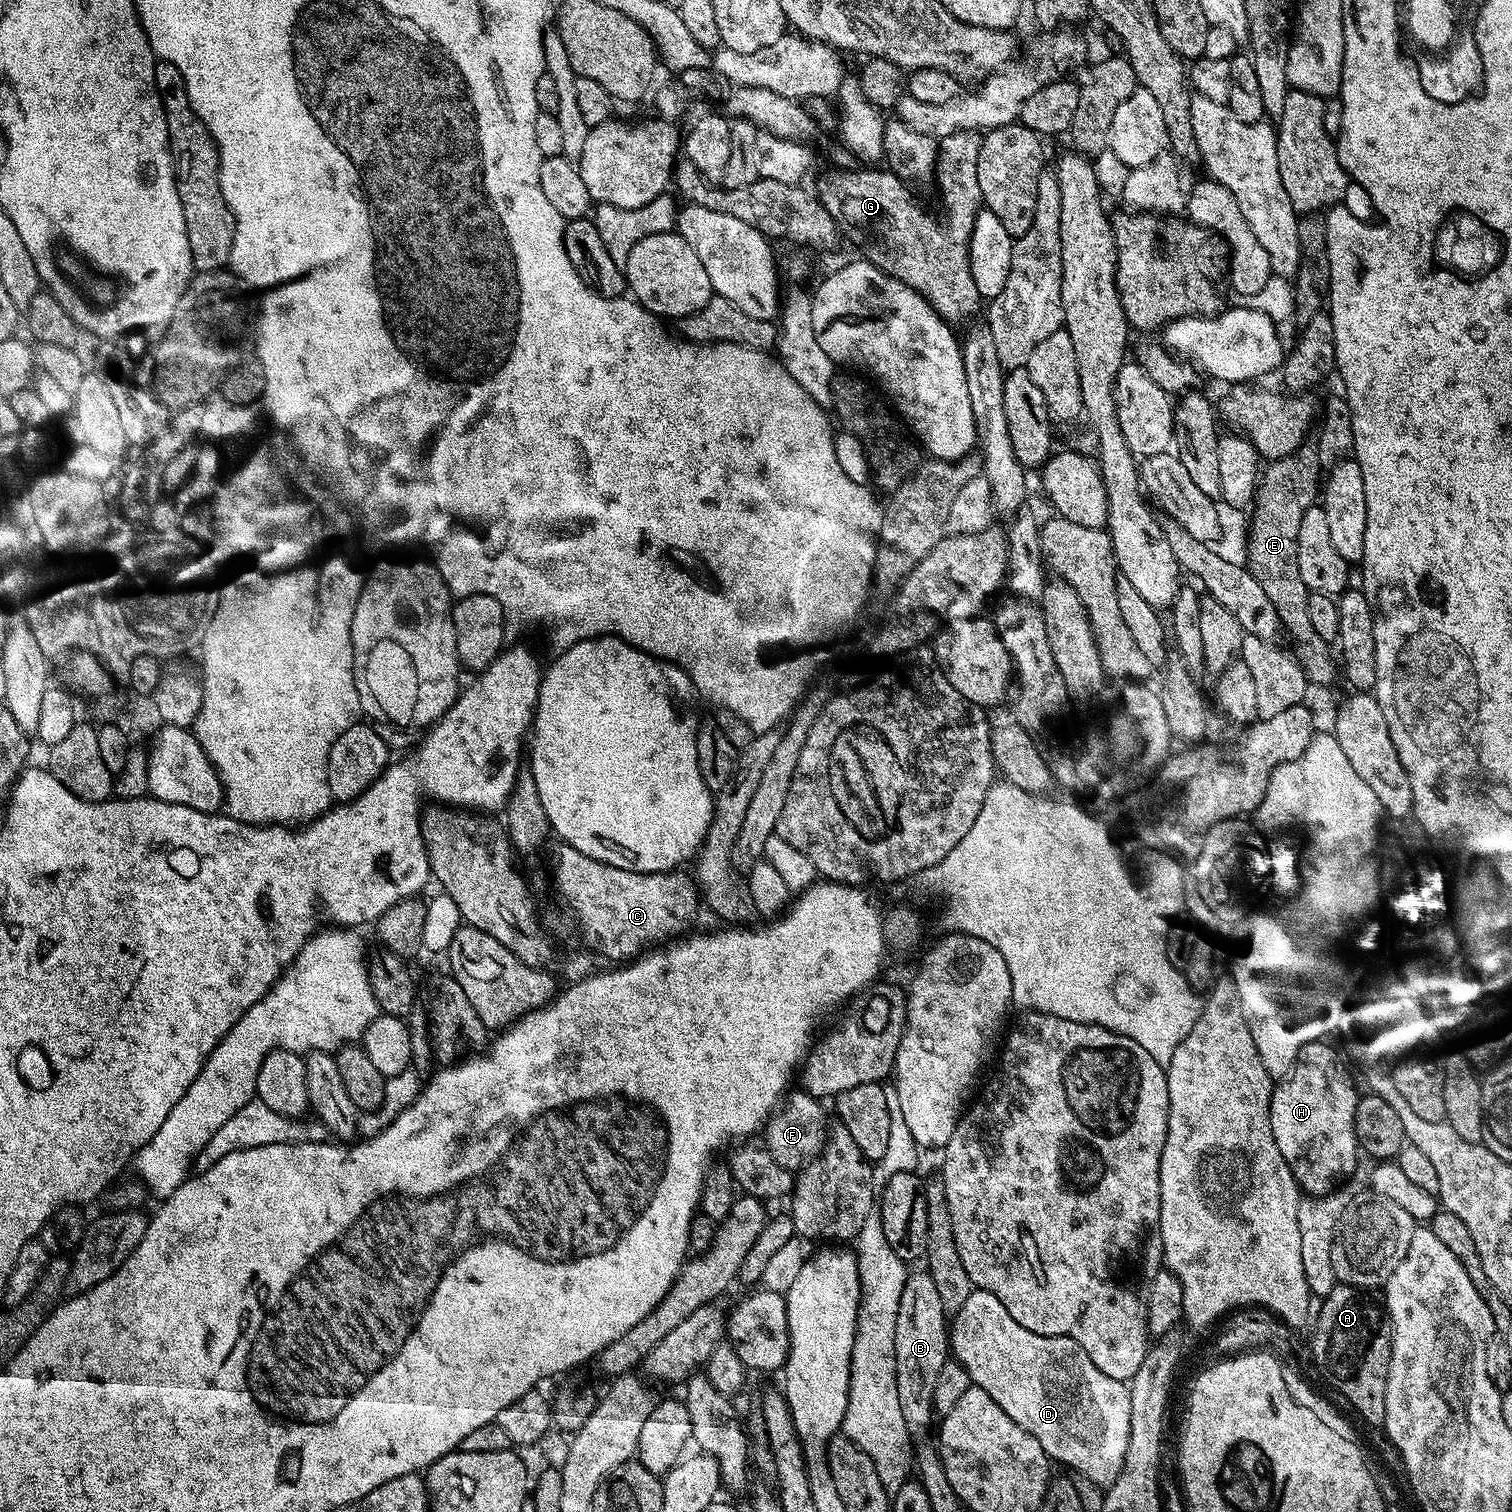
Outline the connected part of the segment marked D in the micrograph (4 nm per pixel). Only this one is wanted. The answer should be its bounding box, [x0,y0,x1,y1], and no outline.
[950,1288,1131,1486]

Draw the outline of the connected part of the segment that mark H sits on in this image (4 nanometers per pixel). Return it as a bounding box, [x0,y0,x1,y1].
[1268,1040,1358,1197]

